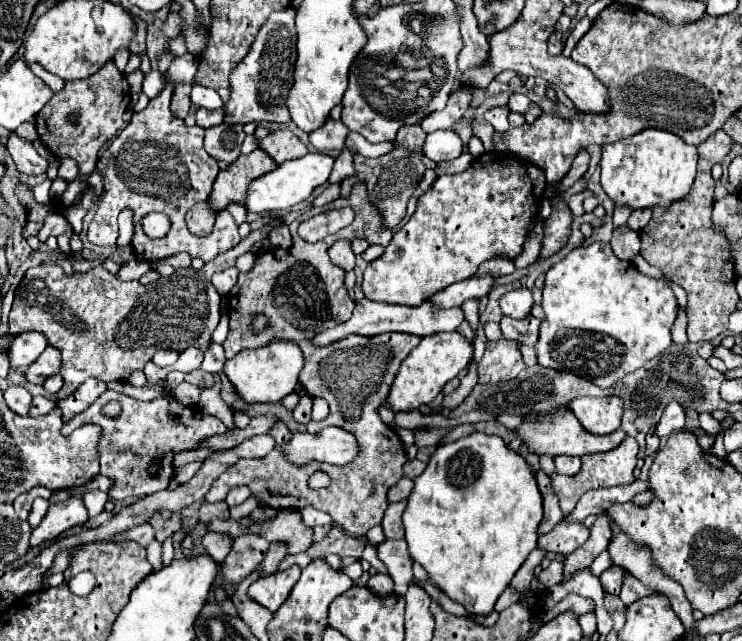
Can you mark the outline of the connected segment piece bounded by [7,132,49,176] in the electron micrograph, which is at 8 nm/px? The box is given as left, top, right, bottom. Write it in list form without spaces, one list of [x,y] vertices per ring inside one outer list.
[[[17,132],[9,134],[7,150],[9,150],[17,170],[23,172],[23,174],[37,176],[37,174],[41,174],[49,168],[49,162],[37,154],[37,150],[33,148],[33,144],[29,140],[17,136]]]

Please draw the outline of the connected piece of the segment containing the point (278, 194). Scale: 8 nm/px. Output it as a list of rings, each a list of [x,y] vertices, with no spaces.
[[[305,154],[301,158],[295,160],[287,160],[283,164],[279,164],[275,170],[271,170],[269,174],[259,176],[257,180],[253,180],[247,188],[247,198],[245,198],[245,208],[247,212],[281,212],[281,210],[289,210],[291,206],[299,204],[301,200],[305,200],[317,186],[325,184],[331,170],[333,170],[333,158],[329,154]]]

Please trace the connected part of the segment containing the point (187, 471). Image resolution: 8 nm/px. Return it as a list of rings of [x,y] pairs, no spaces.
[[[199,460],[199,462],[191,462],[191,464],[187,464],[187,466],[183,466],[181,468],[181,472],[175,472],[175,480],[181,484],[185,484],[185,482],[189,482],[195,474],[197,474],[197,470],[201,470],[201,466],[203,466],[203,460]]]

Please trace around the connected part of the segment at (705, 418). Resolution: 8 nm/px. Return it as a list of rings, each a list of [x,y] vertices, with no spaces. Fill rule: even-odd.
[[[703,412],[703,414],[699,414],[699,424],[701,424],[701,428],[705,430],[705,432],[709,432],[709,434],[717,434],[719,432],[719,420],[715,420],[711,414],[707,414],[707,412]]]

